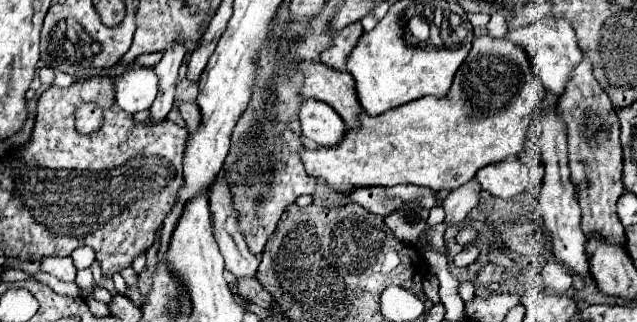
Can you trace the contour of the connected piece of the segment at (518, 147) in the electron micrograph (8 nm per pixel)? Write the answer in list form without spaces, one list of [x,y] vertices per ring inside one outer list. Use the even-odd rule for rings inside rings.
[[[478,37],[446,97],[422,97],[376,117],[360,113],[360,127],[346,129],[336,147],[300,149],[300,161],[310,177],[322,179],[340,195],[360,187],[400,183],[452,191],[468,183],[478,169],[516,157],[524,149],[532,115],[542,97],[544,85],[532,73],[524,49],[504,37]],[[476,103],[484,103],[484,109]]]

